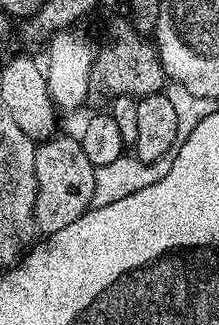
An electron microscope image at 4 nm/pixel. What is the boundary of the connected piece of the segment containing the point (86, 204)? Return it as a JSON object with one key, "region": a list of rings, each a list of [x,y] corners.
{"region":[[[74,136],[58,137],[44,140],[35,150],[35,228],[43,235],[69,227],[69,223],[92,208],[95,166],[89,163]]]}

